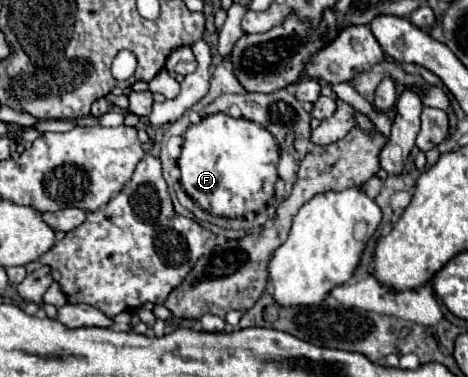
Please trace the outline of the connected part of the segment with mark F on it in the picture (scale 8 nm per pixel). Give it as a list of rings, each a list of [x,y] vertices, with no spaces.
[[[225,113],[203,117],[185,131],[181,157],[181,185],[205,211],[225,217],[245,217],[267,205],[277,181],[279,147],[275,137],[249,119],[233,119]]]

